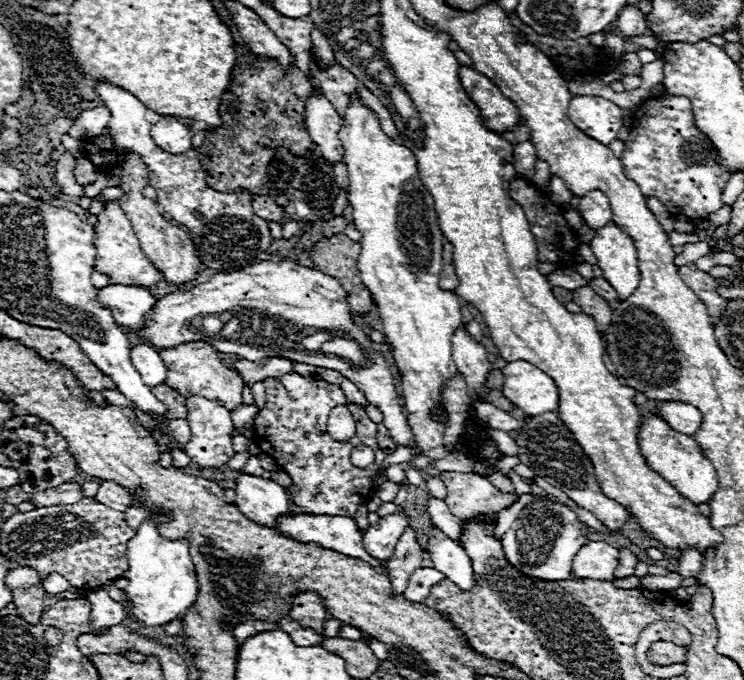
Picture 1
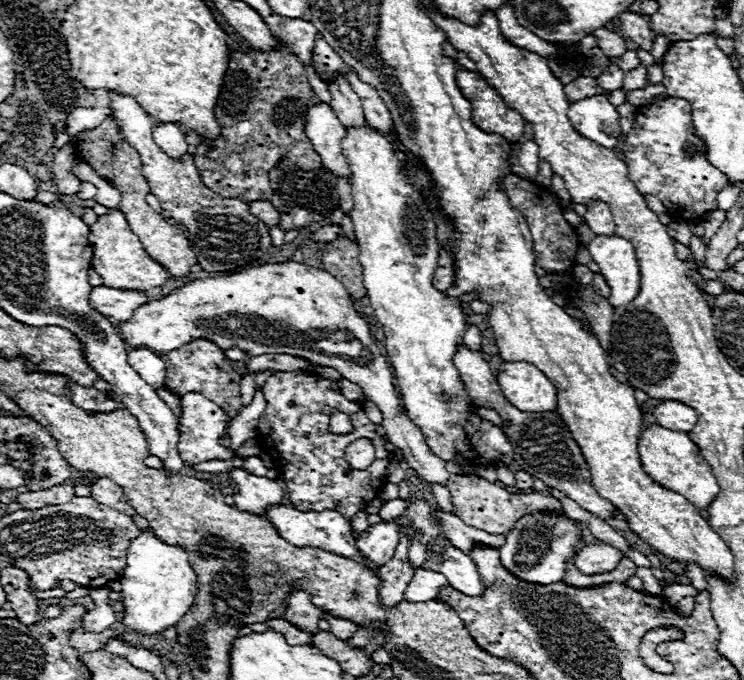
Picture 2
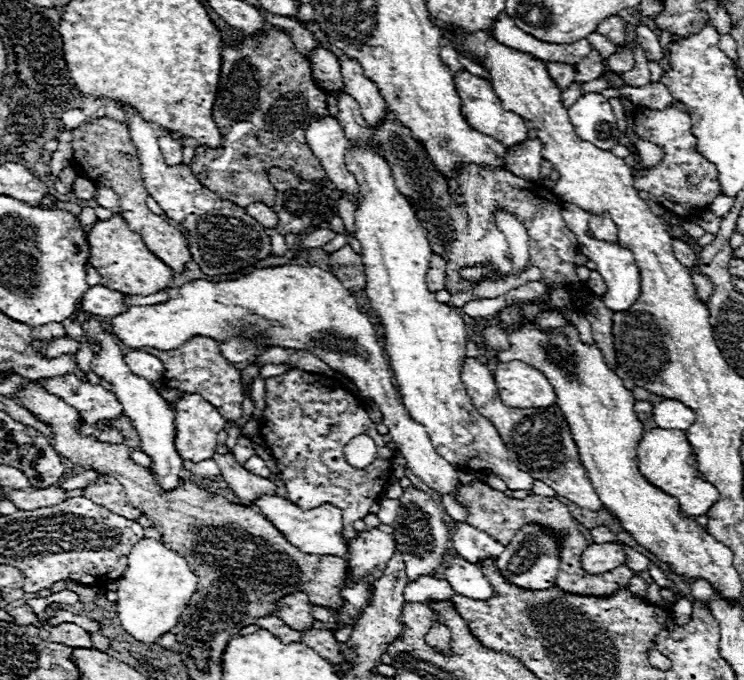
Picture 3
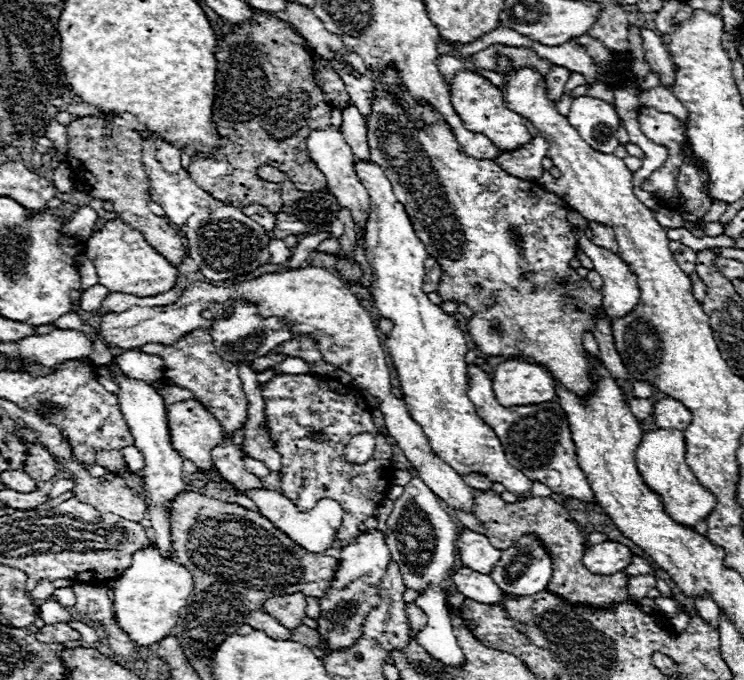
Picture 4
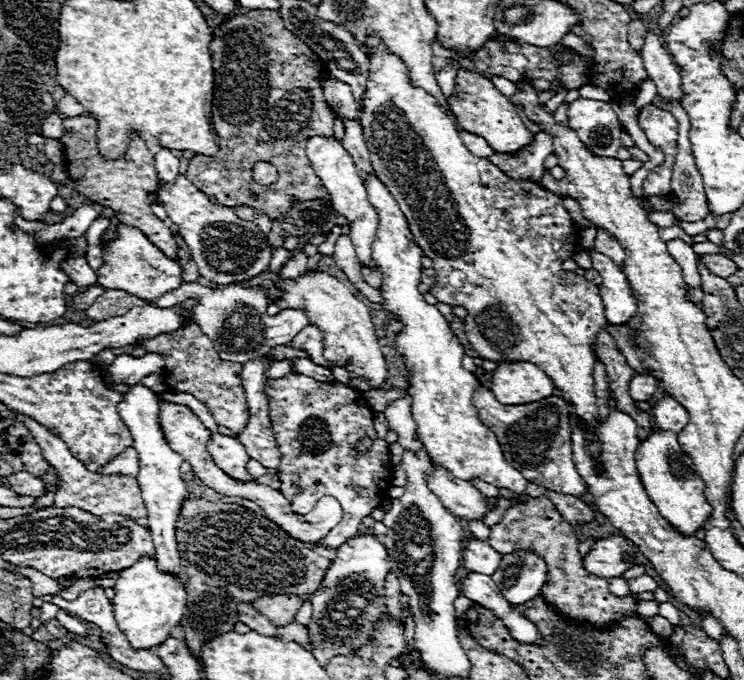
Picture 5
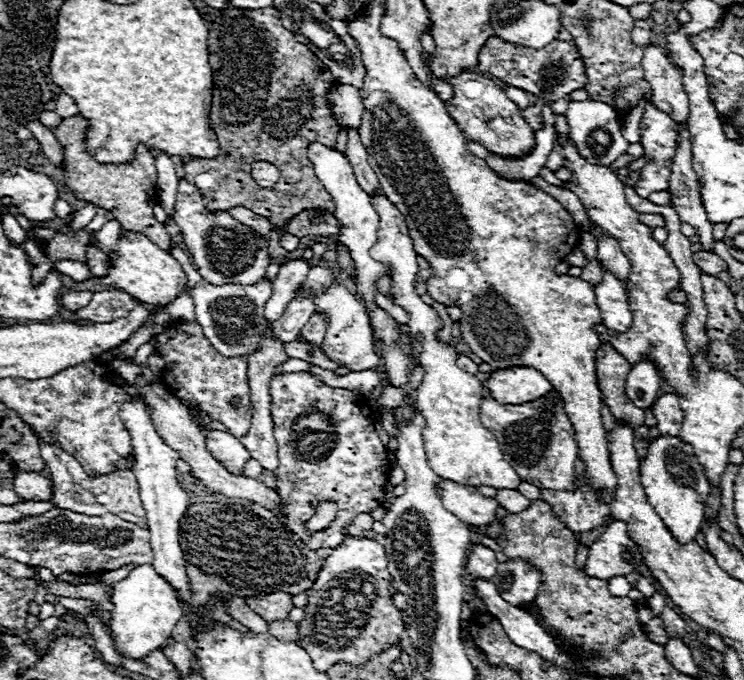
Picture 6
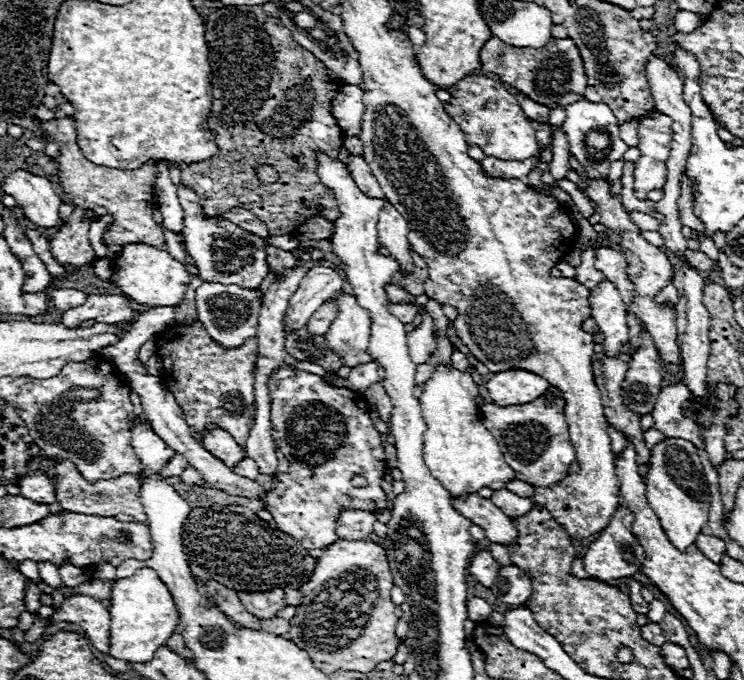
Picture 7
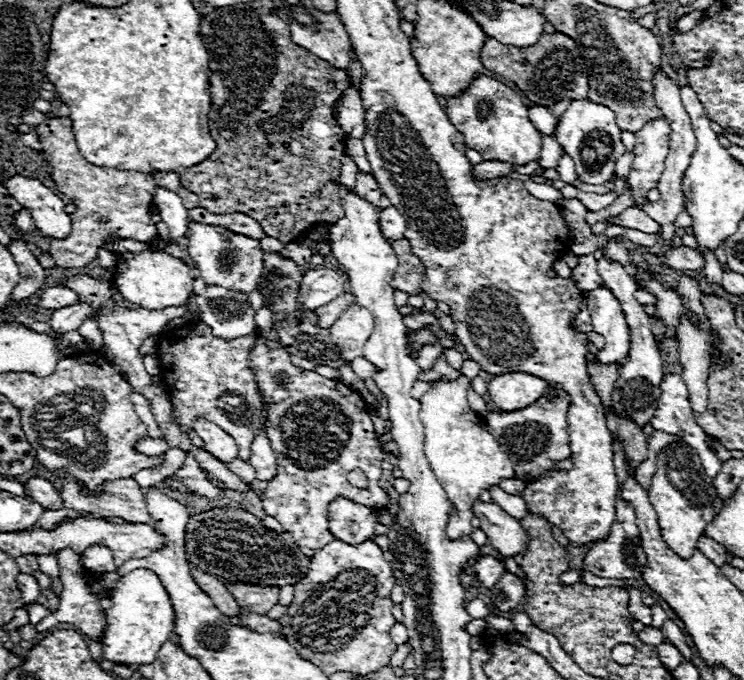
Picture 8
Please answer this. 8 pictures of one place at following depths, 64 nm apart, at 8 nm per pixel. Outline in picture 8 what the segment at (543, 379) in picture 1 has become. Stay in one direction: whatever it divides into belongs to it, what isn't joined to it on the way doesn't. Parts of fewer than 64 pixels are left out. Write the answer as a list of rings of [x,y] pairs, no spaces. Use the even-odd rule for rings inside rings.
[[[508,372],[494,376],[488,382],[488,398],[496,404],[498,410],[512,412],[534,404],[546,386],[548,382],[538,376],[526,372]]]

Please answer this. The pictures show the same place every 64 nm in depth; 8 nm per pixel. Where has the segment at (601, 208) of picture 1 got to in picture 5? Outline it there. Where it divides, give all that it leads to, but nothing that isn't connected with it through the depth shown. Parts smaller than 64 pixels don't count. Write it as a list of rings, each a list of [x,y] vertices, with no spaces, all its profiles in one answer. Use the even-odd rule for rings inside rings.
[[[596,228],[596,240],[594,240],[594,248],[598,252],[604,252],[606,256],[610,256],[618,266],[622,266],[624,262],[624,250],[622,246],[616,242],[616,238],[602,228]]]

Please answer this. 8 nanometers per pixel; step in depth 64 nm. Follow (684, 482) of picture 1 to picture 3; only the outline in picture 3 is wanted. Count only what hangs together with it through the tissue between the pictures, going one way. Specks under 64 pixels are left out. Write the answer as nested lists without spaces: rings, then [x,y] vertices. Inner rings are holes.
[[[652,428],[644,432],[638,444],[638,468],[654,486],[658,486],[670,496],[678,496],[684,512],[690,516],[706,514],[712,508],[712,504],[718,500],[718,490],[698,470],[696,454],[684,432],[664,430],[664,428]]]

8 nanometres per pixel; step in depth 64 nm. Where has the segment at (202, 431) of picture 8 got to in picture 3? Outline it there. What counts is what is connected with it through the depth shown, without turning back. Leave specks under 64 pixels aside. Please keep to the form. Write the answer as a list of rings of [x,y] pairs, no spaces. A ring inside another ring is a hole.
[[[214,454],[214,460],[218,462],[224,480],[228,482],[228,486],[234,490],[234,494],[242,500],[242,504],[254,504],[262,494],[276,494],[276,484],[270,482],[268,478],[262,476],[254,476],[248,470],[244,470],[244,466],[240,466],[234,456],[228,454]]]

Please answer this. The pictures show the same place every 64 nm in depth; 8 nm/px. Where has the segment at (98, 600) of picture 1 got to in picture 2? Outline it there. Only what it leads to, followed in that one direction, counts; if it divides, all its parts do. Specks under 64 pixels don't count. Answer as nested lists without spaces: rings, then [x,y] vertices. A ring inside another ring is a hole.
[[[98,588],[90,592],[90,598],[94,602],[94,608],[84,616],[84,630],[88,632],[100,632],[106,630],[108,626],[112,626],[118,616],[110,606],[110,598],[108,598],[108,590],[106,588]]]

